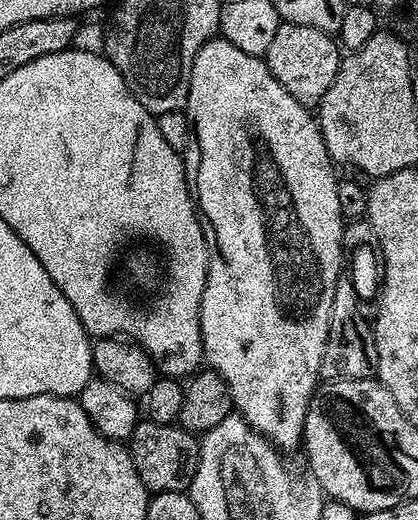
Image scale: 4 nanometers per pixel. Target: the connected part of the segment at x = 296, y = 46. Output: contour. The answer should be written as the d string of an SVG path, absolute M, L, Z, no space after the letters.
M282 21L272 37L272 45L268 45L264 62L272 77L276 77L276 81L280 81L280 85L284 85L284 89L300 101L300 105L314 109L321 103L324 93L328 93L328 85L332 85L336 77L340 62L338 51L340 47L333 34L312 29L312 25Z

